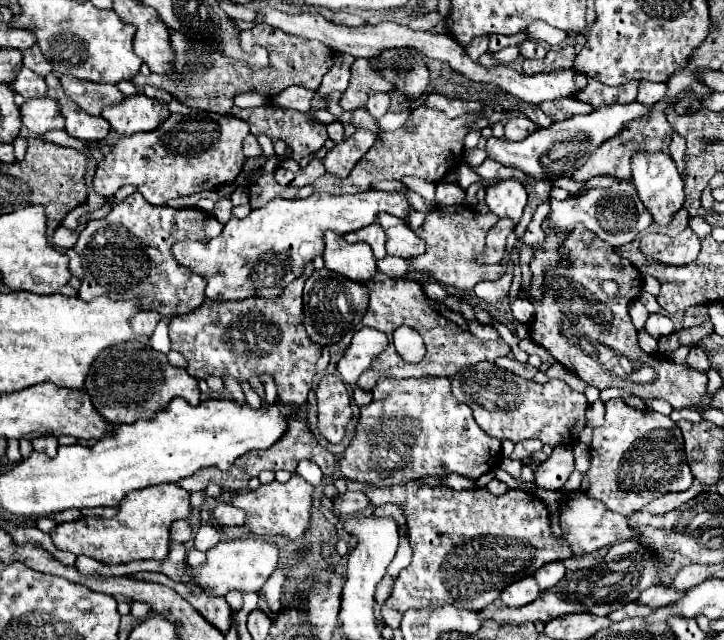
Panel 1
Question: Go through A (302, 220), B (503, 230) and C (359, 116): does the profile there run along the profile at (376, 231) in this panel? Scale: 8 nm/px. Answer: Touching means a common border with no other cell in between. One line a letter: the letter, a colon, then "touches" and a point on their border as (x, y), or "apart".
A: touches (360, 229)
B: apart
C: apart

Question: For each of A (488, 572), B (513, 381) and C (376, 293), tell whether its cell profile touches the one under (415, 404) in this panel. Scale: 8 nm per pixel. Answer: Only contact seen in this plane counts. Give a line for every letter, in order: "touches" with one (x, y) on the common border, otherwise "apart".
A: touches (391, 485)
B: touches (472, 413)
C: touches (410, 377)

